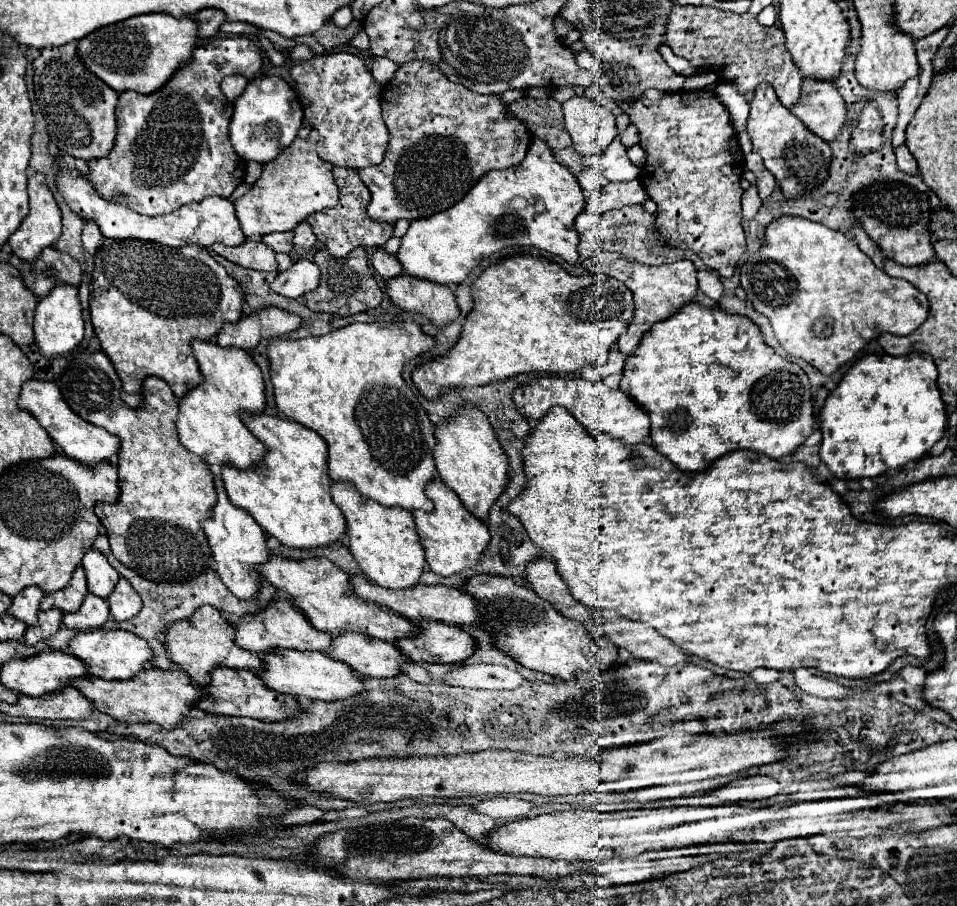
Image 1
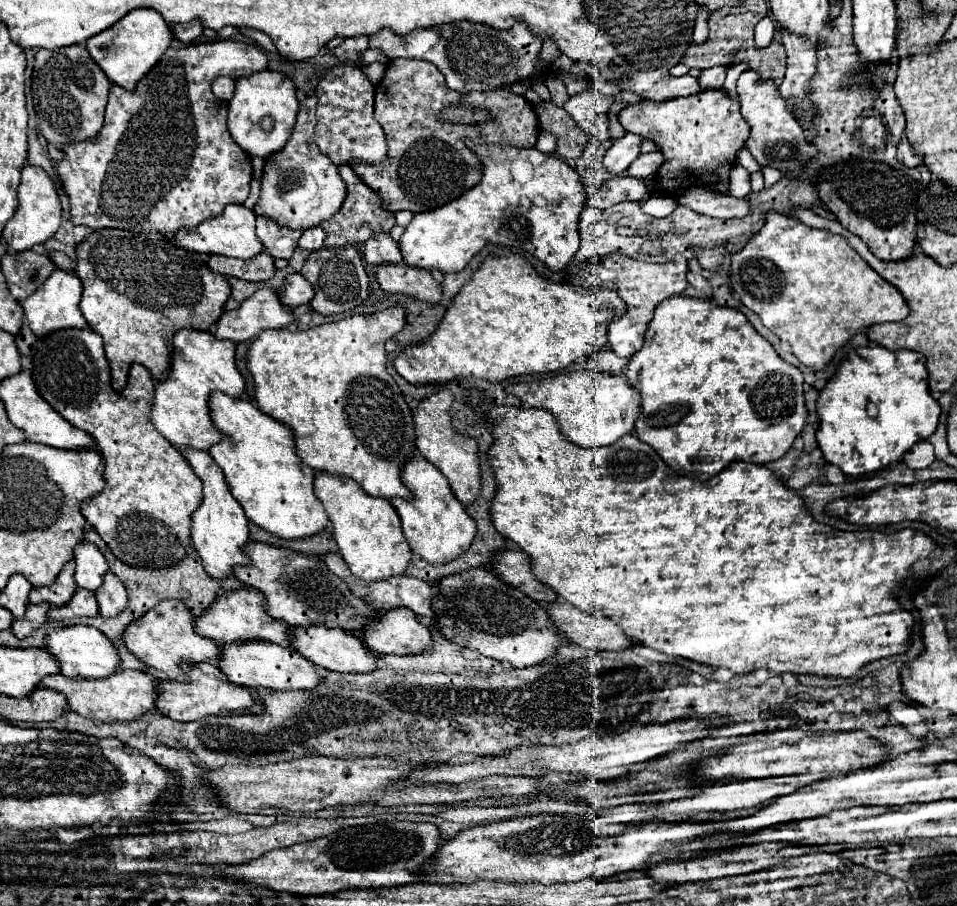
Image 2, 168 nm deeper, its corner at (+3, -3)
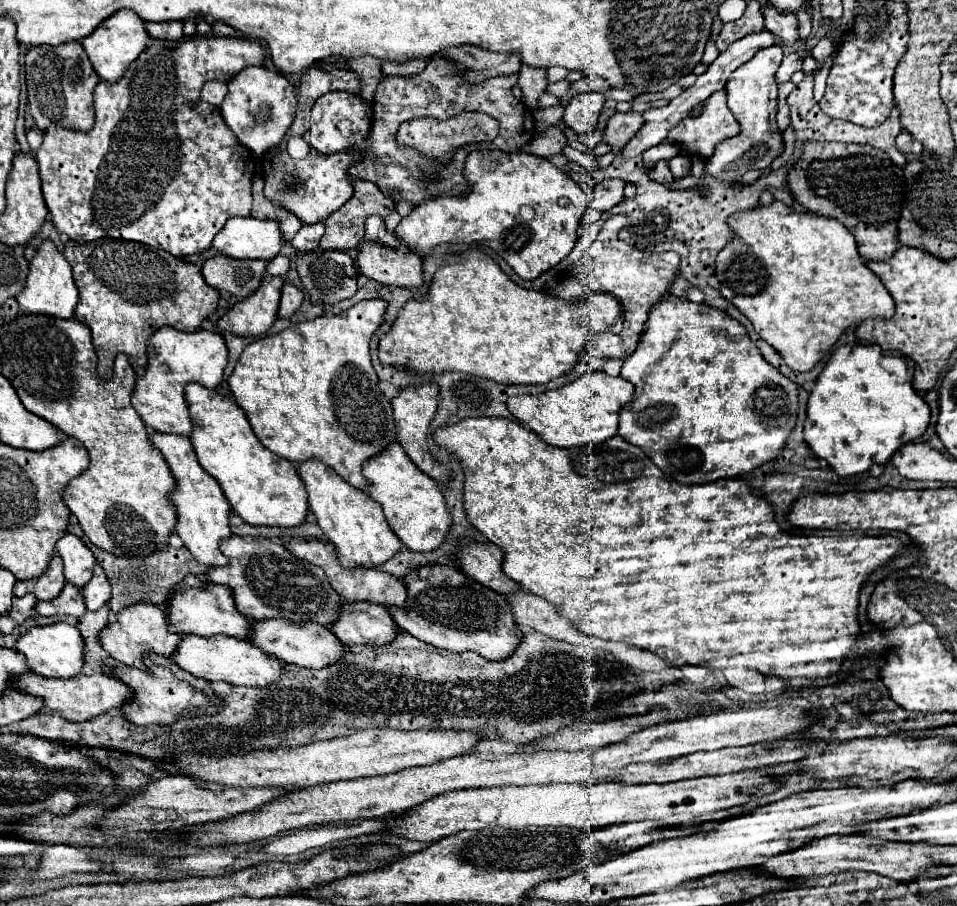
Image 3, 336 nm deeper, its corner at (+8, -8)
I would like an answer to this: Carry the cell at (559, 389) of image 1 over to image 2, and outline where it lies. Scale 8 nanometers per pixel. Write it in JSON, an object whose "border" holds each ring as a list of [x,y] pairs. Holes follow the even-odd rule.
{"border":[[[576,371],[568,375],[556,375],[556,377],[546,377],[546,379],[534,379],[530,383],[514,383],[510,391],[528,407],[542,407],[548,411],[554,411],[558,425],[562,433],[578,443],[580,447],[600,447],[600,445],[610,445],[618,441],[620,437],[634,433],[636,419],[640,417],[640,395],[634,387],[628,385],[626,377],[612,377],[604,375],[598,371]]]}

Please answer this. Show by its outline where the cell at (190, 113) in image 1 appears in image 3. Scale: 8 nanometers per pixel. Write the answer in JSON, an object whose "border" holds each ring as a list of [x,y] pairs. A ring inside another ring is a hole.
{"border":[[[213,36],[213,38],[187,38],[181,40],[175,48],[167,48],[161,44],[149,44],[147,50],[141,52],[137,62],[129,66],[129,70],[117,80],[117,82],[99,82],[93,92],[93,106],[95,106],[95,124],[91,130],[81,132],[73,128],[63,126],[49,126],[45,130],[45,140],[41,148],[35,152],[35,160],[39,164],[41,174],[41,186],[43,186],[43,198],[51,216],[51,222],[55,224],[57,232],[65,234],[69,240],[75,242],[93,242],[99,238],[119,238],[119,240],[133,240],[141,242],[153,248],[161,248],[177,258],[189,256],[189,254],[201,254],[211,248],[211,242],[215,234],[225,226],[225,222],[233,216],[249,216],[251,212],[251,178],[255,170],[253,154],[239,144],[239,140],[231,134],[229,126],[223,122],[221,112],[217,106],[211,106],[201,100],[201,88],[209,80],[231,80],[239,70],[247,66],[261,66],[265,60],[263,46],[257,40],[249,38],[227,38],[227,36]],[[189,102],[197,102],[195,108],[189,108]]]}

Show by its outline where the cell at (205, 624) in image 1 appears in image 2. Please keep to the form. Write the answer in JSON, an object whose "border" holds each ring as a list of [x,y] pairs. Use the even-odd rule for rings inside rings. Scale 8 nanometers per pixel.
{"border":[[[166,599],[160,605],[156,605],[154,609],[150,609],[146,613],[146,617],[140,617],[138,621],[134,621],[126,633],[124,633],[124,641],[126,647],[146,665],[158,669],[162,673],[164,679],[172,679],[172,681],[188,681],[188,675],[184,673],[182,665],[190,665],[190,663],[218,663],[222,651],[220,651],[220,643],[200,637],[194,631],[194,615],[192,611],[182,605],[182,601],[174,601],[174,599]]]}

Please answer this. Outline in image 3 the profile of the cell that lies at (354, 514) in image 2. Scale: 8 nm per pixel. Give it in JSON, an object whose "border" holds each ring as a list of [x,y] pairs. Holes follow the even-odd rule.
{"border":[[[319,458],[301,462],[297,466],[297,472],[309,496],[309,508],[315,514],[323,534],[329,538],[329,542],[335,544],[339,562],[345,568],[347,566],[371,568],[387,562],[393,554],[397,554],[397,550],[401,550],[401,540],[389,528],[381,504],[375,502],[367,492],[349,486],[341,476],[335,474],[335,470],[327,468]]]}

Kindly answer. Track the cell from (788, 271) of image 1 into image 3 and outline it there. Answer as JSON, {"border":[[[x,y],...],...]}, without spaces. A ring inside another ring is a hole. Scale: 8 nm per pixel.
{"border":[[[775,200],[769,206],[733,214],[729,228],[735,236],[715,258],[715,276],[721,282],[719,292],[751,320],[757,334],[781,354],[789,368],[809,372],[851,324],[865,318],[893,316],[895,302],[891,294],[861,260],[853,234],[835,218],[797,212]]]}

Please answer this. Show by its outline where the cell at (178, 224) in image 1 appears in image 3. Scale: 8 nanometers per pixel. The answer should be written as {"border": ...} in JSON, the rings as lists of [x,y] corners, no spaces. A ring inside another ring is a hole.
{"border":[[[231,218],[215,236],[213,248],[229,258],[273,260],[285,244],[277,220]]]}

